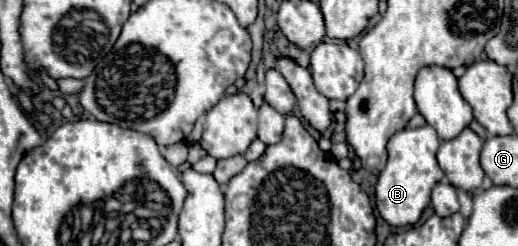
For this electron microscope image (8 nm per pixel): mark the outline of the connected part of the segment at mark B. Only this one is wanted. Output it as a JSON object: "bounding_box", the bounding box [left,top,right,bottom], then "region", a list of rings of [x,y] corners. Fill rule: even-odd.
{"bounding_box":[375,125,443,227],"region":[[[423,125],[417,129],[403,129],[395,133],[389,143],[389,161],[387,167],[379,173],[375,197],[377,197],[377,211],[379,215],[395,227],[413,225],[421,219],[423,209],[429,205],[431,189],[443,179],[443,169],[439,167],[435,153],[439,149],[439,137],[431,125]]]}

